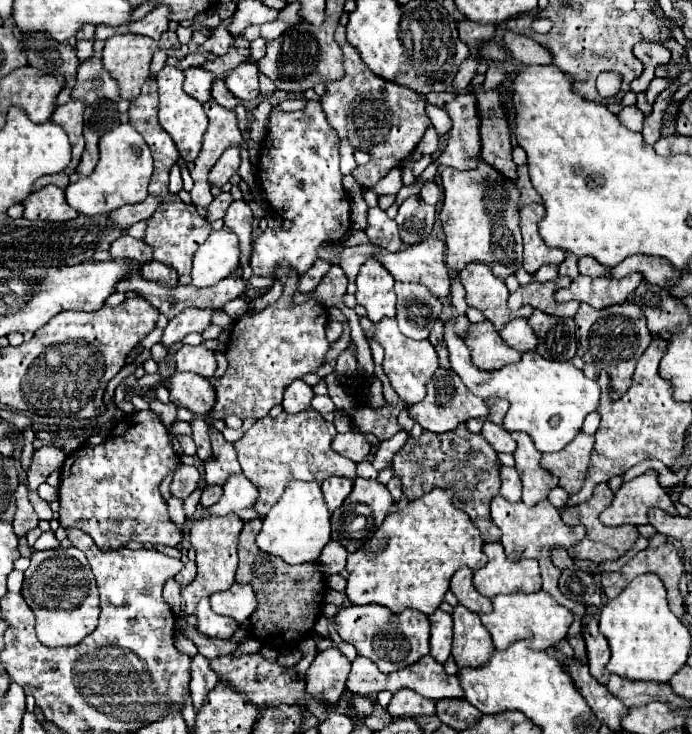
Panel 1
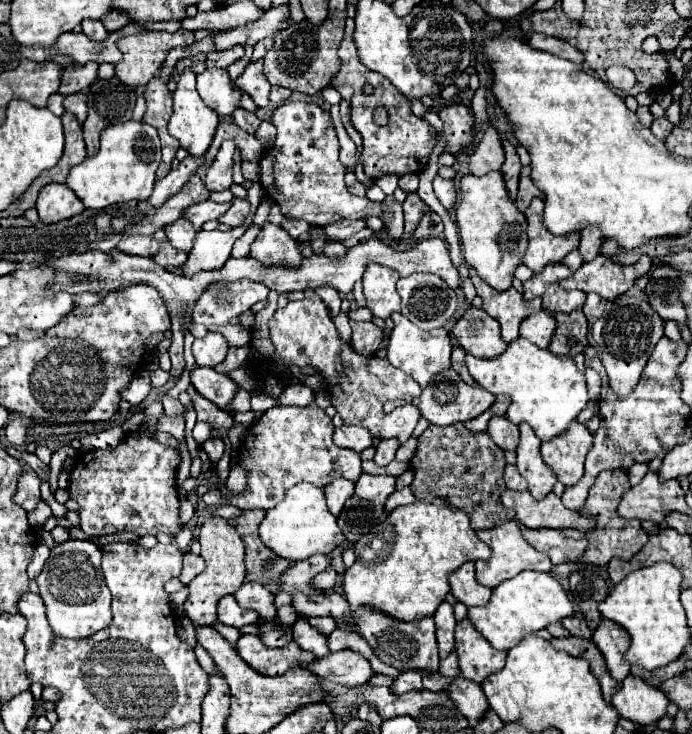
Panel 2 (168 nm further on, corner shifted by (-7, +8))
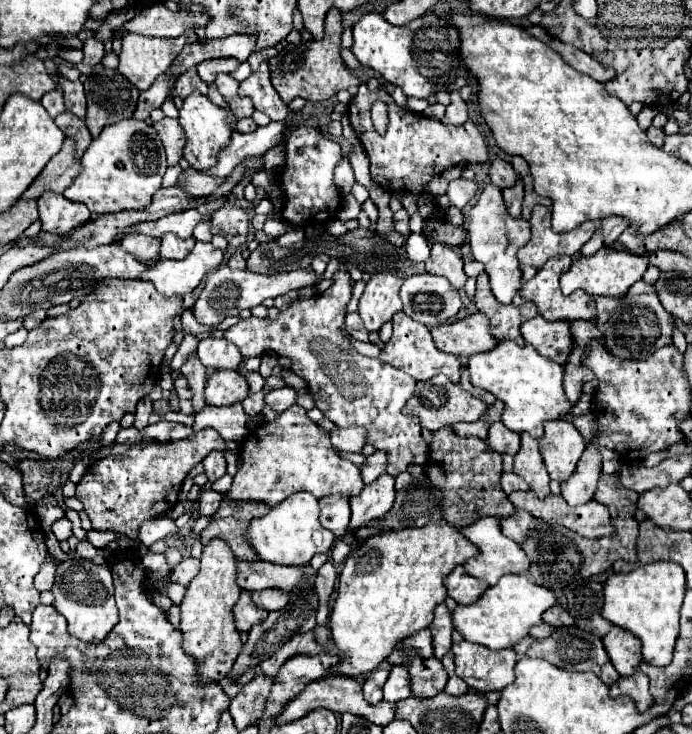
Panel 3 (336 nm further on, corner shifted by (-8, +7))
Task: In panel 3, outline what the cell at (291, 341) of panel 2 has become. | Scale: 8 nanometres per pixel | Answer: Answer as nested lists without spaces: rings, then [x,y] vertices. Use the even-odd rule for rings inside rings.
[[[346,265],[340,267],[344,267],[344,275],[336,273],[332,287],[322,295],[296,299],[274,321],[264,321],[262,341],[270,341],[270,351],[292,361],[294,373],[308,381],[314,403],[324,417],[336,427],[358,425],[366,429],[366,441],[376,451],[386,451],[386,473],[396,477],[408,465],[424,465],[428,461],[428,445],[420,435],[420,421],[402,415],[402,407],[412,397],[416,381],[380,359],[360,355],[352,347],[344,329],[346,305],[352,297],[352,277]]]

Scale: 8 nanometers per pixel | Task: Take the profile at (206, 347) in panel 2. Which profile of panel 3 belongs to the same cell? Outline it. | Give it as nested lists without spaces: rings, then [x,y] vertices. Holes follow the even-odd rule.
[[[214,337],[202,339],[198,343],[198,357],[204,367],[212,369],[238,369],[242,363],[242,353],[234,343]]]

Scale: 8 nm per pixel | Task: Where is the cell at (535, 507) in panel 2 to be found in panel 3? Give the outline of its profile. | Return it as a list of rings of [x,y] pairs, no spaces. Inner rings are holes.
[[[520,491],[512,493],[510,501],[516,509],[526,509],[536,519],[568,527],[582,537],[606,537],[614,533],[608,507],[594,499],[584,505],[570,507],[562,495],[548,495],[546,499],[538,499],[534,491]]]

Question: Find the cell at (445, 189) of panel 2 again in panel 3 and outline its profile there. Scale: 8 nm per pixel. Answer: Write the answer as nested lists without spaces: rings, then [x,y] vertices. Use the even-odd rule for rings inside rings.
[[[460,177],[460,179],[456,179],[456,181],[450,183],[446,195],[448,195],[448,199],[450,199],[452,205],[456,205],[458,209],[464,209],[468,205],[468,201],[472,197],[476,197],[476,193],[478,193],[478,183]]]

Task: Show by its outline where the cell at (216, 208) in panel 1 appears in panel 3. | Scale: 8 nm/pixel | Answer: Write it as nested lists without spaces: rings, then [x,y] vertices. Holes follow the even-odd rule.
[[[186,209],[186,211],[180,211],[180,213],[172,213],[168,217],[162,217],[158,221],[132,225],[132,229],[128,229],[126,235],[142,233],[142,235],[150,235],[150,237],[162,237],[164,233],[174,233],[174,235],[178,235],[182,239],[188,239],[188,237],[192,237],[194,227],[202,219],[204,217],[196,209]]]

